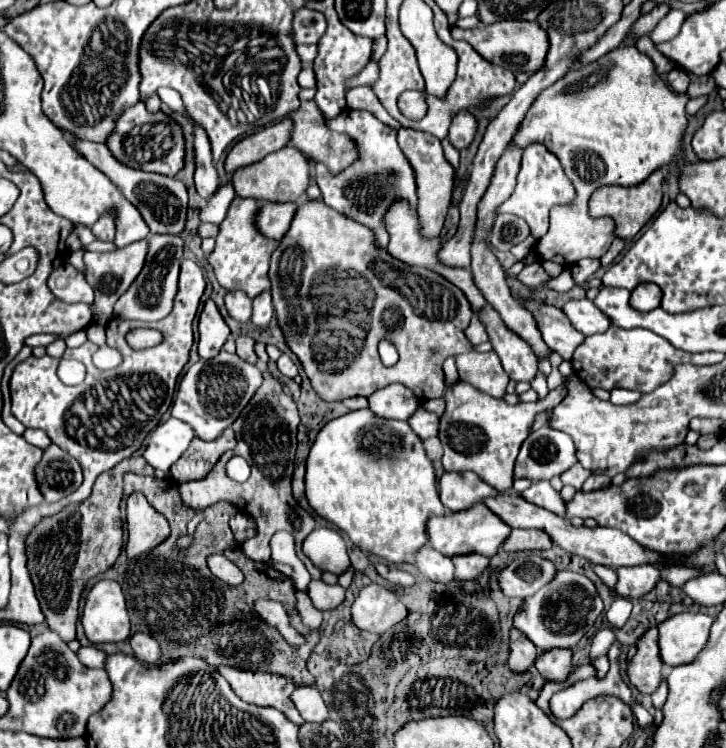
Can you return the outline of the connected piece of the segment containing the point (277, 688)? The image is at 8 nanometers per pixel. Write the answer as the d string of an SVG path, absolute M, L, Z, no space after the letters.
M220 666L218 672L228 680L232 690L250 704L272 706L286 714L286 718L294 724L304 722L300 714L294 710L290 700L292 688L296 688L294 680L282 674L268 674L268 672L244 672L230 666Z

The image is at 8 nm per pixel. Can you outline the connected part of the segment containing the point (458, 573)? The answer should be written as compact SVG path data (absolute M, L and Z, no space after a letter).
M460 554L452 556L456 580L474 580L488 568L488 558L480 554Z

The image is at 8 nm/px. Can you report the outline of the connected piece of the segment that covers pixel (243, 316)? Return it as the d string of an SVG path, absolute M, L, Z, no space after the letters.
M228 292L226 298L226 310L228 314L238 322L248 322L252 314L252 300L244 292Z

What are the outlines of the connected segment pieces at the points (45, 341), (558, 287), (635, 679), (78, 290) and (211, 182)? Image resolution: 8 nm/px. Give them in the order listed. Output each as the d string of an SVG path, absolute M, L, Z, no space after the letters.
M34 334L34 336L28 336L26 338L26 344L28 346L48 346L54 338L58 338L58 336L54 336L54 334Z
M564 268L564 272L558 278L552 278L548 284L542 284L542 288L550 288L556 292L568 292L572 286L574 286L574 280L572 280L568 268Z
M650 626L638 638L636 654L630 660L626 660L626 674L630 678L630 684L646 694L652 694L662 680L664 664L660 662L658 656L656 638L658 638L658 630L656 626Z
M70 262L56 268L48 278L48 288L52 294L64 302L84 302L92 304L94 289L88 284L84 274L76 270Z
M196 126L194 130L194 150L196 150L196 174L194 174L196 190L204 200L208 200L218 192L218 172L212 162L208 136L200 126Z

